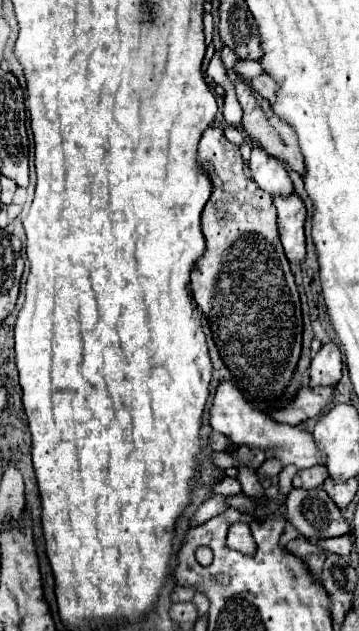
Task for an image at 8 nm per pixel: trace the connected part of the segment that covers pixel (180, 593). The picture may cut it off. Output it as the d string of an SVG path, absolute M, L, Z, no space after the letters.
M176 587L172 593L174 601L192 601L192 597L196 595L196 587Z

